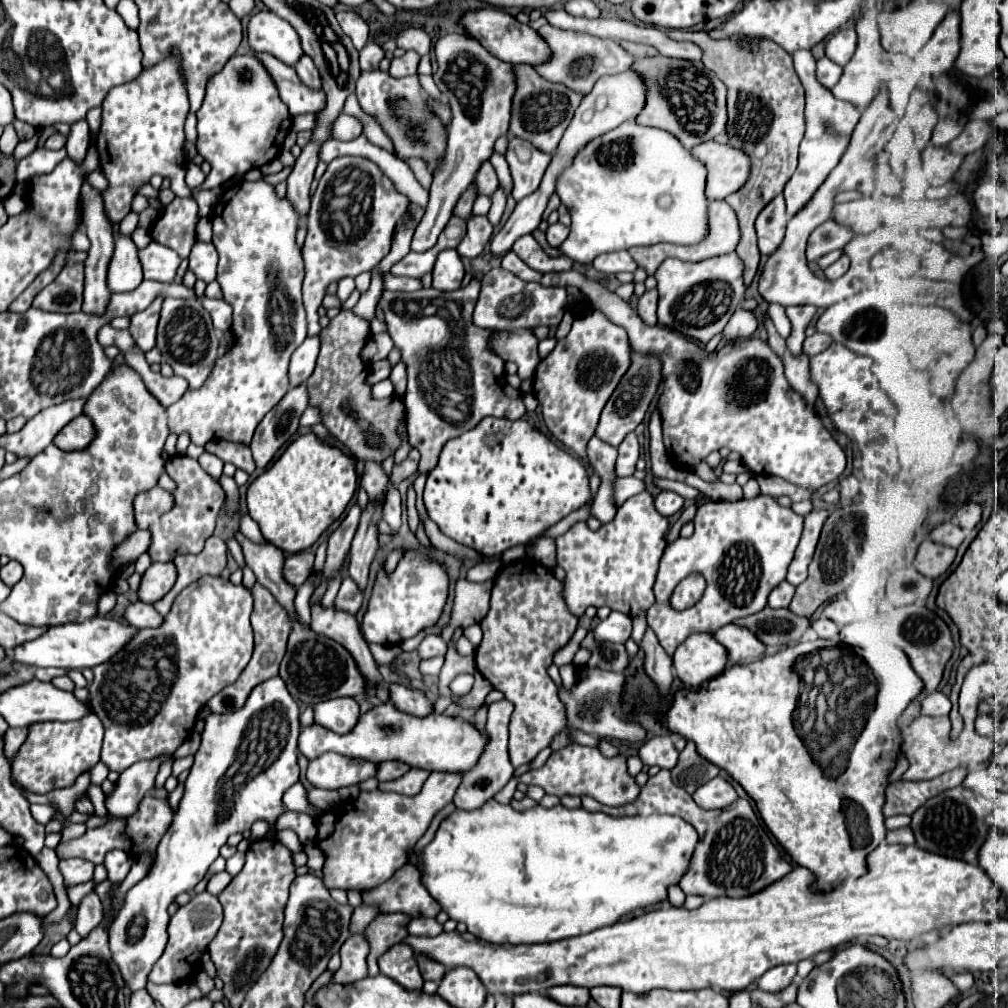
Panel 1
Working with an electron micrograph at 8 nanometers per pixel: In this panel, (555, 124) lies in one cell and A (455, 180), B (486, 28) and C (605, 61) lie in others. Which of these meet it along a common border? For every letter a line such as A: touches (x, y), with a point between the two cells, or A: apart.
A: touches (511, 98)
B: touches (523, 63)
C: touches (555, 82)

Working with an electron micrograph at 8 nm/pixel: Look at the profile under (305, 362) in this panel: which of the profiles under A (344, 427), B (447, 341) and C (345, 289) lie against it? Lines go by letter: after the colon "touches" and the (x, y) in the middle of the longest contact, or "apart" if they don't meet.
A: touches (316, 359)
B: apart
C: apart

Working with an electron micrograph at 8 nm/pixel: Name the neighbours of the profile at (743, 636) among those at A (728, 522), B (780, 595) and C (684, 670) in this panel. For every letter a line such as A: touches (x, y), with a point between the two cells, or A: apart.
A: touches (721, 627)
B: apart
C: touches (724, 647)

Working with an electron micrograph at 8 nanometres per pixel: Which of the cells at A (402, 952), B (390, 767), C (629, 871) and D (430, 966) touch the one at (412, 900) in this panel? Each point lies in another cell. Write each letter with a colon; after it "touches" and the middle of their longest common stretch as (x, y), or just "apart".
A: apart
B: apart
C: touches (424, 885)
D: apart

